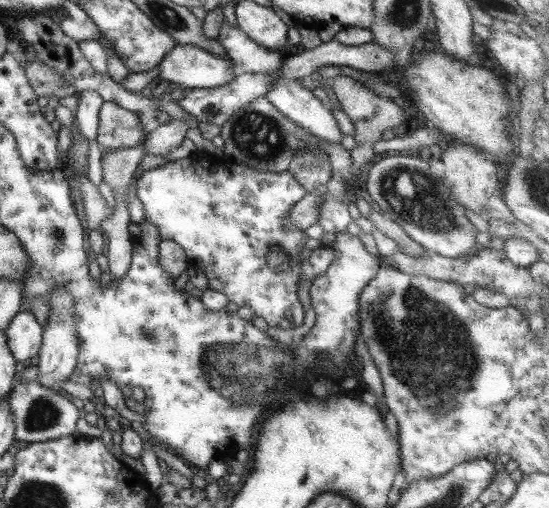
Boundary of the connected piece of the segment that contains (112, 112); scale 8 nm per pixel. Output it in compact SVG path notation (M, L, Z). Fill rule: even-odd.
M103 101L100 104L97 119L96 142L101 153L106 152L106 150L118 150L118 148L130 148L130 146L140 145L146 133L140 129L142 125L140 125L136 114L110 101Z

